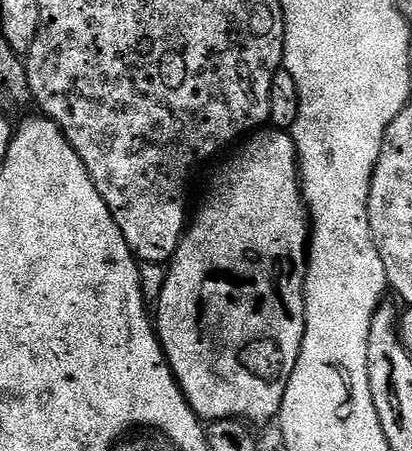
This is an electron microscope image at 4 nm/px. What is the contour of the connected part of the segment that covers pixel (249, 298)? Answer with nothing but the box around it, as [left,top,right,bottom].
[154,130,310,426]

